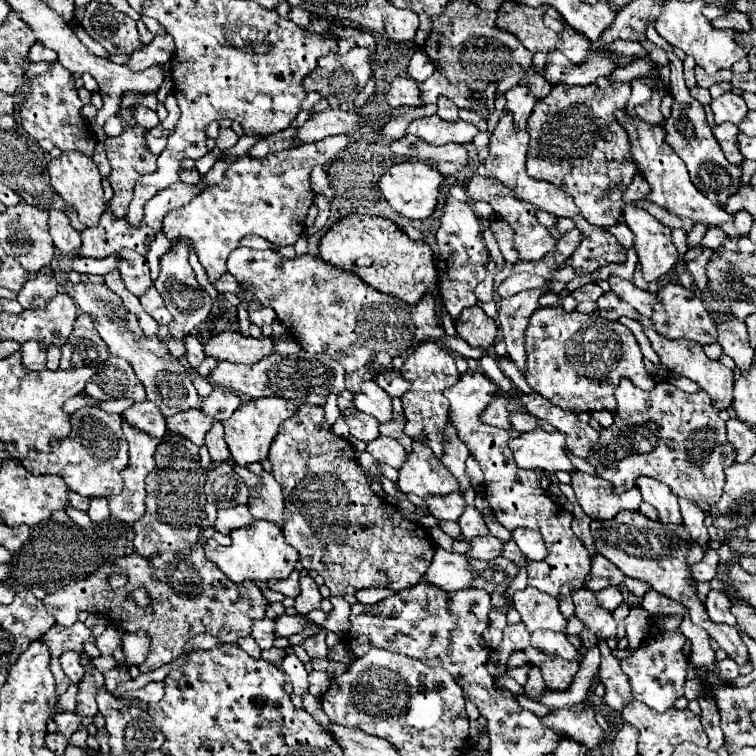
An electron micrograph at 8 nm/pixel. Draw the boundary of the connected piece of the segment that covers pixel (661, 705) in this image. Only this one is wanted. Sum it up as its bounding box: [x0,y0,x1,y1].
[621,631,689,713]

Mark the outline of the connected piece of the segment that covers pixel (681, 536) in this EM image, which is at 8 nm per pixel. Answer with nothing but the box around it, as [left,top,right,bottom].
[591,511,747,665]

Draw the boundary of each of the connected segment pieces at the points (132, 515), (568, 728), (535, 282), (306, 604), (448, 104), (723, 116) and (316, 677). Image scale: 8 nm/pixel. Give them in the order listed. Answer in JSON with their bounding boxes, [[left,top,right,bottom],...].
[[109,425,159,525],[543,709,605,749],[497,275,545,293],[295,575,321,613],[437,97,459,121],[711,93,747,125],[309,671,331,697]]

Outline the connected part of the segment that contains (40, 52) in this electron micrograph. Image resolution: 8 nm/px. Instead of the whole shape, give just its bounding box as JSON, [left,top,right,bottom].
[29,41,57,61]

